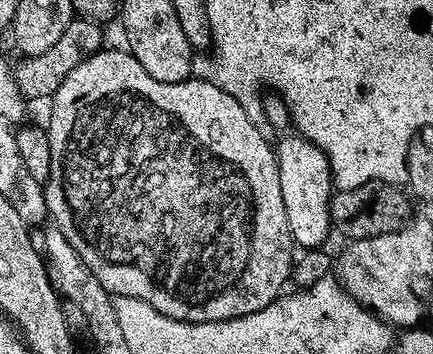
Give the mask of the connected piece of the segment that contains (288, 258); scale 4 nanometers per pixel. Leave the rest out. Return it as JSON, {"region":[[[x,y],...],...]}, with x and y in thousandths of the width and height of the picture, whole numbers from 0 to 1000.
{"region":[[[233,136],[199,172],[187,172],[118,277],[109,373],[118,393],[118,472],[113,503],[99,514],[109,596],[120,624],[145,653],[155,686],[238,799],[261,839],[330,845],[376,890],[441,912],[522,907],[580,890],[651,836],[681,734],[677,667],[663,641],[663,585],[654,585],[654,540],[644,528],[640,438],[626,398],[603,379],[603,364],[575,333],[577,311],[557,288],[497,246],[483,229],[434,223],[409,234],[372,234],[349,223],[307,153],[279,138]]]}

